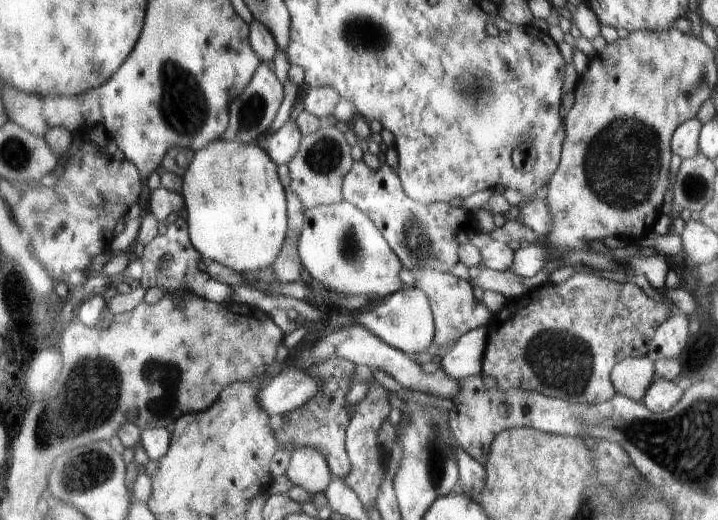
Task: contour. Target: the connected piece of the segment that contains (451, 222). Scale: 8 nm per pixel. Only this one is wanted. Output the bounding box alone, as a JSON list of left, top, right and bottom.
[343,160,481,273]

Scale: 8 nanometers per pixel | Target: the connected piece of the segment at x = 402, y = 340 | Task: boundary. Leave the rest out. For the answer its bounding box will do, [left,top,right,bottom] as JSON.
[356,286,435,356]

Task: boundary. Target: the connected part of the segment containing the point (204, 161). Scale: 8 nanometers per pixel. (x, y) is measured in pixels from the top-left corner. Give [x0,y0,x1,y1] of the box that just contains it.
[182,139,287,274]

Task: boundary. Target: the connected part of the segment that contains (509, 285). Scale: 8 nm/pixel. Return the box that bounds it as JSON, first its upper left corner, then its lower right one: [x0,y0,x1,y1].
[470,265,527,302]

